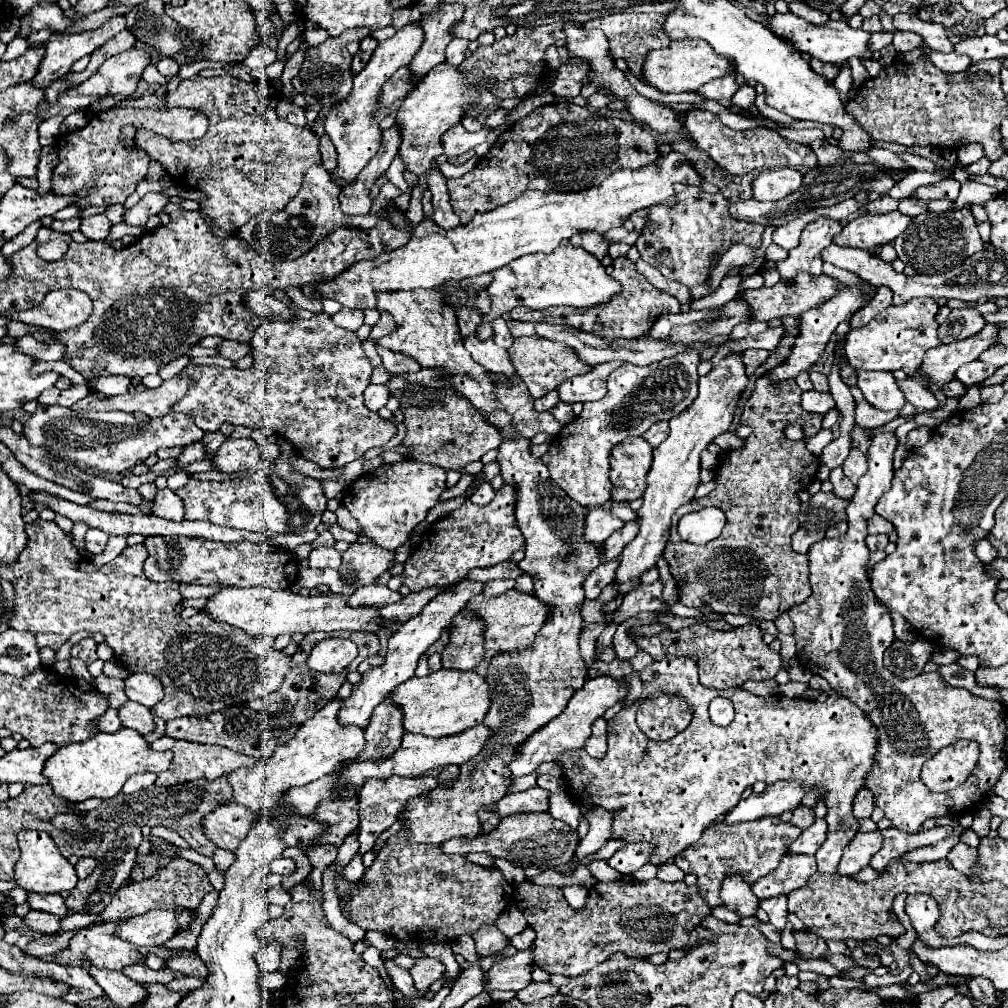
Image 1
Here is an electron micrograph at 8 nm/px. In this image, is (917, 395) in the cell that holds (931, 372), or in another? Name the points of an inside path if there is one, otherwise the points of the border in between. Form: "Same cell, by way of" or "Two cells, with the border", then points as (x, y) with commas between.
Two cells, with the border (911, 376), (912, 379), (920, 380), (922, 385), (927, 387), (927, 390), (939, 400), (940, 408)

